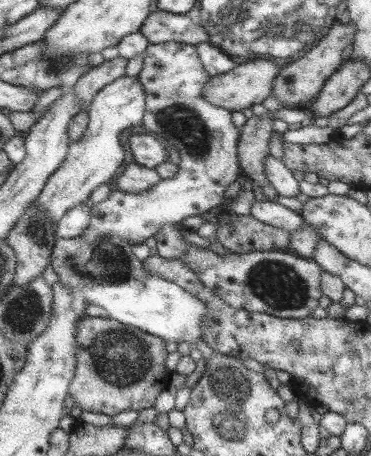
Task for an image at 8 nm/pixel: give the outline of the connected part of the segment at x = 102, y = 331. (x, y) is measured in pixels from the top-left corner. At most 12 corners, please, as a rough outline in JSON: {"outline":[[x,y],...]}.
{"outline":[[110,318],[78,325],[77,411],[154,407],[167,342]]}

